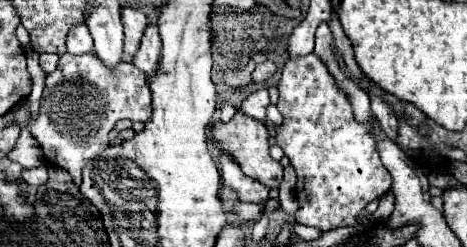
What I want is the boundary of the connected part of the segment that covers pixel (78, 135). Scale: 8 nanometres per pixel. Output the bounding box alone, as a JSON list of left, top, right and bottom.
[29,53,151,185]

